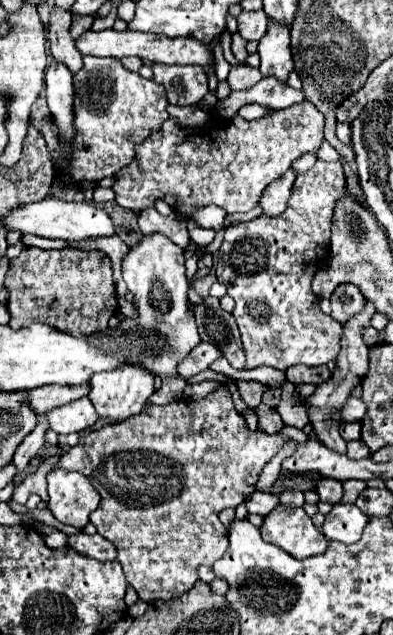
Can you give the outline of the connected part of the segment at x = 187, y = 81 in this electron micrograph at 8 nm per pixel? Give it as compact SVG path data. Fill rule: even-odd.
M153 65L153 79L167 91L169 105L195 105L207 95L207 75L197 65Z

